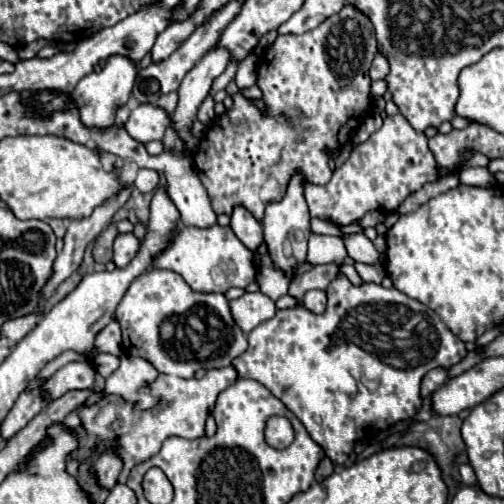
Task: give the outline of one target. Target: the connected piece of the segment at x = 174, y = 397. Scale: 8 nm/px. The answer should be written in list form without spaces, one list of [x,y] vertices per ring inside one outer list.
[[[234,367],[210,369],[210,371],[206,371],[206,375],[202,379],[196,379],[196,377],[194,379],[180,379],[180,377],[160,373],[156,377],[156,381],[152,381],[148,385],[152,395],[158,397],[158,403],[152,409],[136,411],[132,403],[126,405],[126,401],[122,401],[120,397],[118,397],[118,401],[110,401],[104,405],[104,399],[116,397],[116,395],[104,395],[98,403],[78,405],[74,411],[78,413],[80,423],[86,431],[86,439],[84,439],[86,447],[90,447],[94,451],[96,445],[100,445],[104,441],[112,443],[112,447],[106,449],[106,453],[120,455],[122,471],[120,471],[118,481],[126,483],[130,469],[134,465],[150,459],[152,455],[156,455],[166,437],[172,437],[172,435],[184,437],[184,439],[202,437],[208,411],[212,411],[214,403],[216,403],[216,395],[220,391],[224,391],[228,385],[232,385],[236,379],[238,379],[238,373]]]

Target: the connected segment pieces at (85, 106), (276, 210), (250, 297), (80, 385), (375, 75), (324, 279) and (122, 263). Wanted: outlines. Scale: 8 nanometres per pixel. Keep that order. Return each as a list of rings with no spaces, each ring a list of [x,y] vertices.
[[[120,55],[110,57],[100,73],[90,73],[84,79],[80,79],[80,83],[76,85],[72,93],[72,99],[80,111],[80,121],[86,127],[98,127],[98,129],[112,127],[118,107],[126,105],[130,99],[134,79],[136,79],[136,65],[130,59],[120,57]]]
[[[296,171],[296,175],[292,175],[292,179],[288,181],[284,197],[276,203],[268,203],[262,219],[264,241],[268,245],[268,253],[274,261],[274,267],[282,269],[288,277],[292,277],[294,269],[306,261],[306,245],[310,237],[310,213],[304,199],[304,183],[306,183],[304,175]]]
[[[244,293],[242,297],[230,301],[230,311],[236,325],[244,333],[250,333],[254,327],[274,317],[276,305],[264,293]]]
[[[68,363],[60,367],[44,385],[44,393],[50,399],[64,395],[70,389],[92,389],[94,365],[92,363]]]
[[[378,53],[378,55],[374,57],[374,61],[372,61],[372,67],[370,67],[370,79],[372,79],[372,81],[384,79],[384,77],[388,75],[388,71],[390,71],[390,65],[388,65],[386,57]]]
[[[328,263],[328,265],[316,265],[312,267],[308,273],[302,273],[300,277],[290,281],[290,289],[288,295],[292,295],[294,299],[302,299],[302,295],[310,289],[326,289],[328,283],[336,277],[338,273],[338,265],[336,263]]]
[[[118,233],[114,239],[114,263],[116,267],[126,267],[138,253],[140,241],[134,233]]]

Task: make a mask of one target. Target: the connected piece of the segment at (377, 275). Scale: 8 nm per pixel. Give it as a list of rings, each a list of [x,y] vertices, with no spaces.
[[[356,263],[354,265],[358,275],[362,277],[362,281],[372,281],[372,283],[380,283],[384,277],[384,269],[376,267],[376,265],[364,265],[364,263]]]

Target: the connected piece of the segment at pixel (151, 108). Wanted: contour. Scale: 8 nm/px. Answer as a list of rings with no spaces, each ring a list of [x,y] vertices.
[[[140,103],[138,107],[132,109],[130,119],[126,123],[126,131],[136,141],[148,143],[148,141],[156,141],[164,137],[168,121],[170,117],[166,109],[152,103]]]

